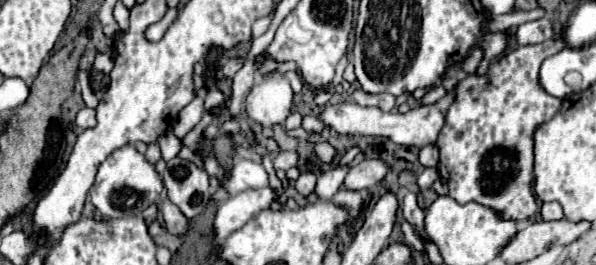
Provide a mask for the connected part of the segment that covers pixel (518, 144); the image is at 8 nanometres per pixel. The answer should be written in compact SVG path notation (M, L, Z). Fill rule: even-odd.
M550 39L538 45L528 45L522 49L516 49L512 53L502 55L492 67L488 69L488 75L478 77L470 75L456 87L456 101L446 113L446 123L440 131L440 137L436 141L440 149L440 163L438 173L446 175L446 183L450 187L450 197L458 203L482 203L486 207L492 207L504 215L504 219L516 219L524 221L536 213L536 197L532 189L534 173L534 143L532 135L538 125L552 119L552 115L560 109L560 99L548 95L540 83L538 83L538 69L542 61L558 51L562 51L566 43L562 39ZM484 79L492 79L492 87L480 87Z

